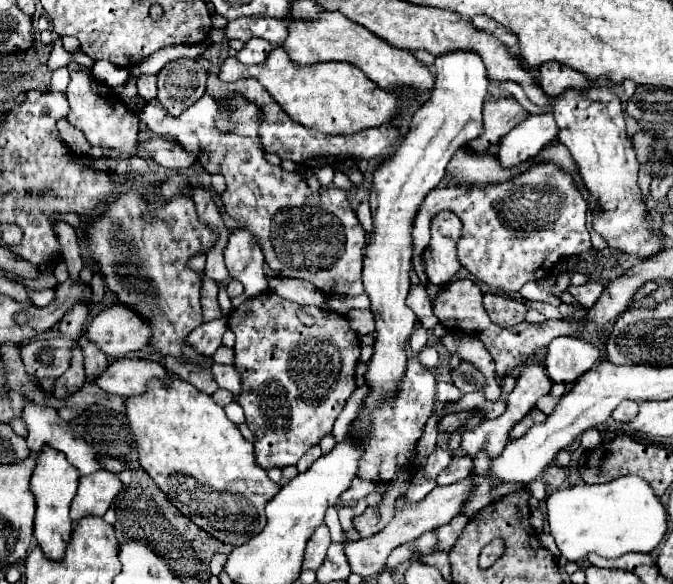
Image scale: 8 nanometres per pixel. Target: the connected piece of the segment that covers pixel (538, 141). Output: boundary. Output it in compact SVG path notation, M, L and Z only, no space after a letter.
M552 112L532 114L500 140L498 158L502 166L518 166L538 154L542 146L558 136L558 126Z

